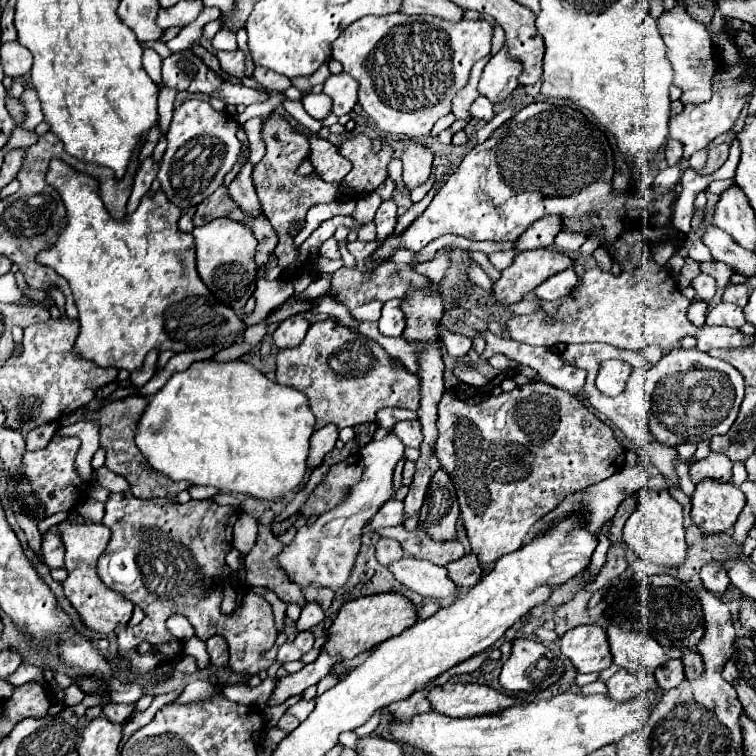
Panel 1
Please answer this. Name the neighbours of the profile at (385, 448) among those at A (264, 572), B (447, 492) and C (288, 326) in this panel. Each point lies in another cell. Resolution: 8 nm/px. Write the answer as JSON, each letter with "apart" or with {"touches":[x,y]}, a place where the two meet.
{"A":{"touches":[276,560]},"B":"apart","C":"apart"}

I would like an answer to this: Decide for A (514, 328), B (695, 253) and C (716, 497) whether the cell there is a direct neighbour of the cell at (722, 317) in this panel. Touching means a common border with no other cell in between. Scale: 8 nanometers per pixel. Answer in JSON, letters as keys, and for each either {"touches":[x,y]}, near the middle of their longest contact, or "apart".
{"A":{"touches":[722,326]},"B":"apart","C":"apart"}

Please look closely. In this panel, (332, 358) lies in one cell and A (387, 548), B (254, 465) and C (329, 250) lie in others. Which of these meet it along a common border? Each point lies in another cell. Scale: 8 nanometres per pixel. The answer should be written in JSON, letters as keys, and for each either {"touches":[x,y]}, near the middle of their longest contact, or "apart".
{"A":"apart","B":{"touches":[305,395]},"C":"apart"}

